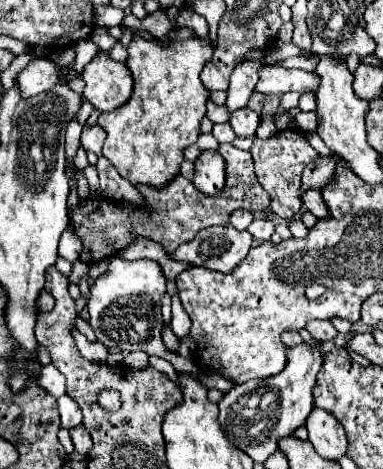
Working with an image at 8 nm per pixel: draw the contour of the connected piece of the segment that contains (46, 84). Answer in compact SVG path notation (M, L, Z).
M43 56L43 58L37 58L33 60L19 76L17 76L17 82L19 82L19 88L21 88L21 96L35 96L35 94L41 94L41 92L47 92L51 90L59 80L61 76L65 76L67 70L61 68L55 60Z

